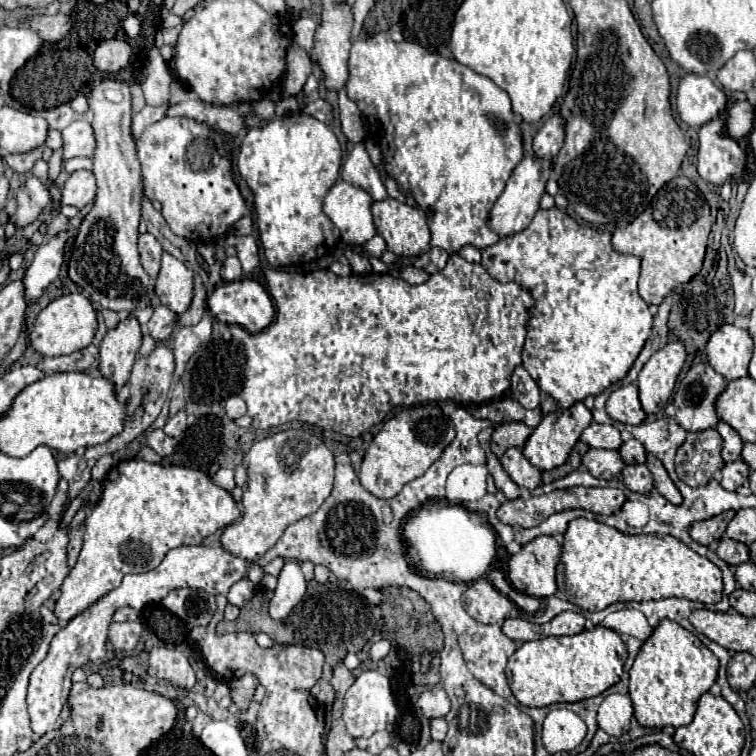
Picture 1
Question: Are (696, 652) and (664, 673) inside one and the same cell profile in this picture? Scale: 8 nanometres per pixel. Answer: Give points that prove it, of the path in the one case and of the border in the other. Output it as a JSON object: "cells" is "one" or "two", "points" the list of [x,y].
{"cells":"one","points":[[684,651]]}

